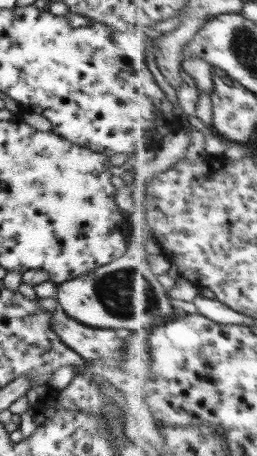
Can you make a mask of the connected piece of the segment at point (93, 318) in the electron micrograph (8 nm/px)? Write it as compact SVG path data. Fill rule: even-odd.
M143 233L128 243L122 257L94 271L84 273L57 286L56 299L72 319L98 329L153 329L168 318L177 317L176 305L168 295L167 280L154 274L154 243ZM136 325L136 327L132 327Z

